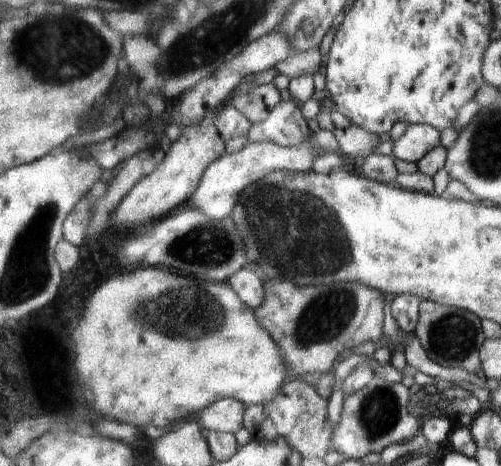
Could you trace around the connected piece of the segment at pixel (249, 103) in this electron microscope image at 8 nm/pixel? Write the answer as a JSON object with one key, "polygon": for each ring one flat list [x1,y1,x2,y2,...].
{"polygon":[[273,82,254,86,245,96,230,98,229,104,242,112,252,124,263,122,266,116,281,102,280,92]]}

